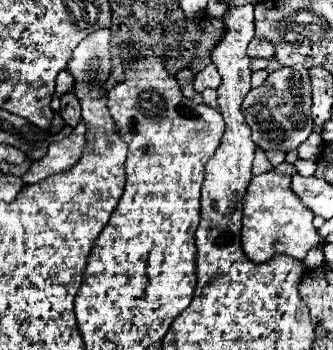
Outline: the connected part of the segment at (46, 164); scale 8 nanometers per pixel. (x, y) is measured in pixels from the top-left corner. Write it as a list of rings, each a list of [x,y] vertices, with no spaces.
[[[81,121],[73,132],[63,138],[61,142],[53,142],[47,150],[47,154],[33,162],[29,172],[23,176],[23,182],[25,184],[33,184],[33,182],[39,182],[47,176],[57,174],[57,172],[63,172],[67,168],[71,168],[73,164],[77,164],[77,158],[81,158],[86,143],[86,127]]]

